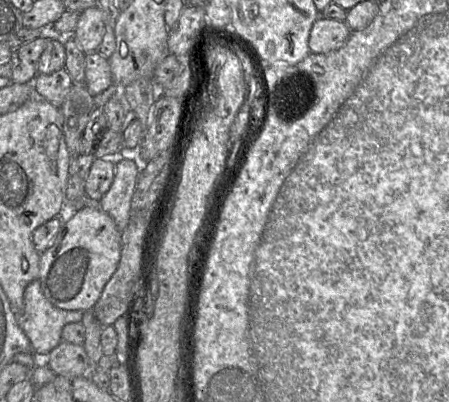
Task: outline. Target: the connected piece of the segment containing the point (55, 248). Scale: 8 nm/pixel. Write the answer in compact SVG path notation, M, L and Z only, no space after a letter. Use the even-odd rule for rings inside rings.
M97 203L86 205L63 222L50 246L40 255L38 280L45 297L59 309L91 310L118 267L121 233Z

